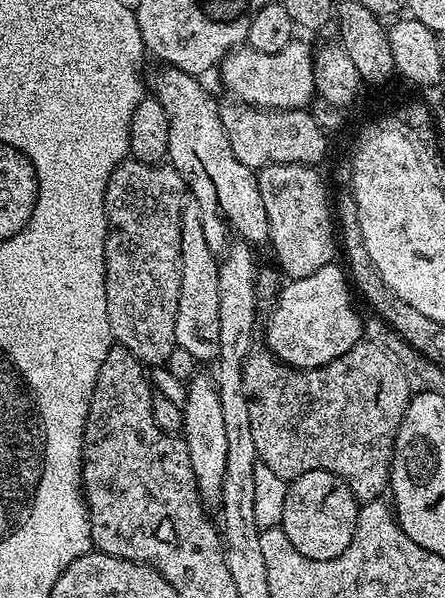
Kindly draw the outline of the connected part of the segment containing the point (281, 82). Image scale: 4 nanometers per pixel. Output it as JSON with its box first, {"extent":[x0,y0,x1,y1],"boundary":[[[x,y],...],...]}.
{"extent":[222,39,316,109],"boundary":[[[301,39],[290,41],[284,51],[275,53],[239,47],[222,60],[222,85],[235,102],[255,105],[257,109],[306,109],[316,97],[313,61],[312,48]]]}

